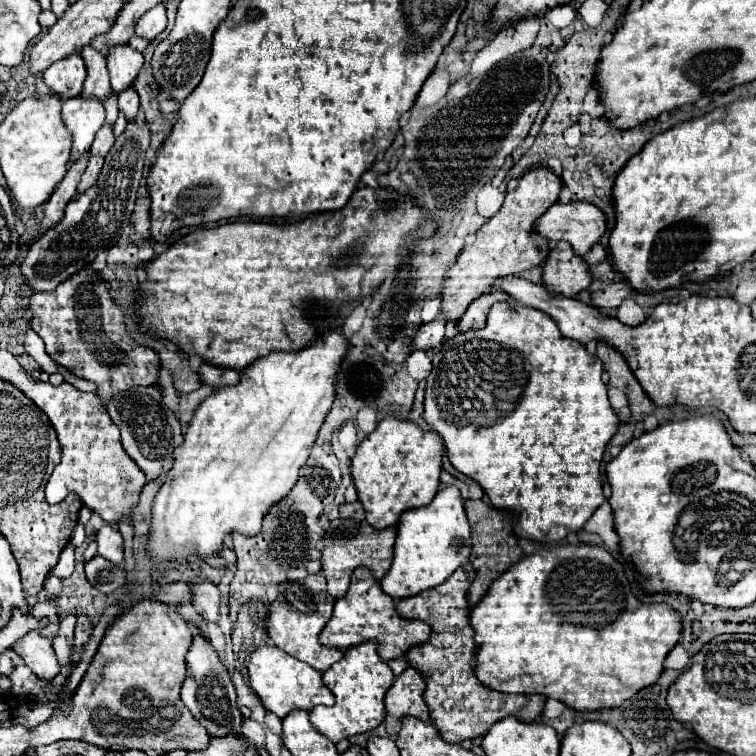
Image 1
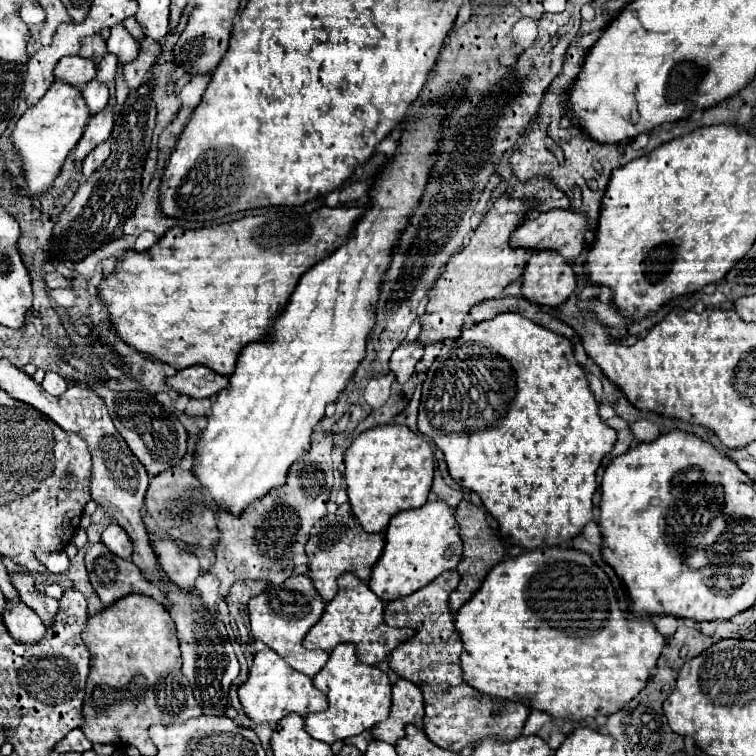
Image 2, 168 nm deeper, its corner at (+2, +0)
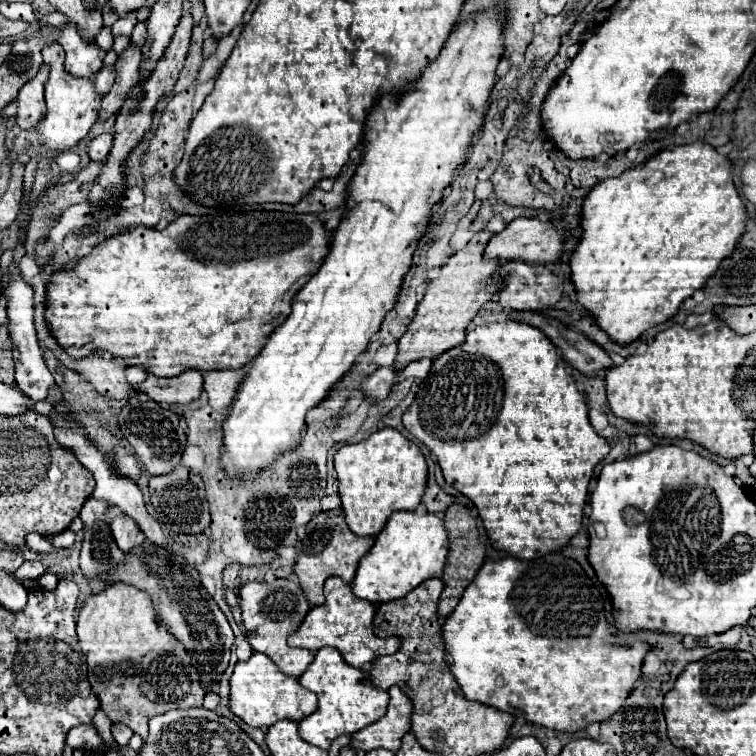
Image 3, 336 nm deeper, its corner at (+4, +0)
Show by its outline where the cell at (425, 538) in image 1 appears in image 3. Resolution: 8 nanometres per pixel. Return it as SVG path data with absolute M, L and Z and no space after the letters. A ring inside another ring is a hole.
M394 512L388 518L384 530L376 536L372 550L358 564L356 576L350 584L352 592L358 598L368 600L372 604L402 598L424 580L440 576L446 562L446 554L448 554L448 534L438 516L434 514L418 516L416 512Z

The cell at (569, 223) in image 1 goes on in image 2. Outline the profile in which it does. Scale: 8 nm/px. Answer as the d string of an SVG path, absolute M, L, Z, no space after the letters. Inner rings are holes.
M550 210L538 214L538 218L528 218L514 234L512 234L512 246L520 248L532 248L532 250L558 250L568 262L572 258L578 258L584 248L584 234L588 230L588 216L582 212L572 210Z

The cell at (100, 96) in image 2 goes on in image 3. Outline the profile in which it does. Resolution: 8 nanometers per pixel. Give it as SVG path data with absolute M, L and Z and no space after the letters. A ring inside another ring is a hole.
M112 66L112 68L102 68L102 70L96 74L96 78L94 78L96 92L104 96L104 94L110 90L110 86L114 84L114 78L116 78L116 74L114 74L114 66Z

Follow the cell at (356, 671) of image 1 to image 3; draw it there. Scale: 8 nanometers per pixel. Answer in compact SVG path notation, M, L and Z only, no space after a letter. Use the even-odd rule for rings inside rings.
M320 648L320 650L316 652L312 664L310 664L310 666L306 668L306 672L298 678L298 682L300 682L304 688L308 688L310 692L314 692L314 694L318 696L318 710L316 710L314 714L306 716L304 720L300 720L300 724L298 724L298 736L300 736L304 742L312 744L312 746L318 746L318 748L324 748L324 750L326 750L334 738L338 738L338 736L342 736L342 734L348 734L348 736L350 736L350 734L362 730L364 726L368 726L368 724L380 720L380 718L386 714L388 692L374 688L372 682L370 682L370 678L368 678L362 670L348 666L348 664L342 660L340 652L334 650L334 648Z

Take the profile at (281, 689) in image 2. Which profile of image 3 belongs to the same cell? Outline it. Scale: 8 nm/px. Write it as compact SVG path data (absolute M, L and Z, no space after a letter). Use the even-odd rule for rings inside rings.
M254 652L246 662L238 662L230 676L230 712L238 716L242 722L254 728L268 728L278 720L294 720L300 722L308 714L316 712L318 700L316 694L302 688L296 678L282 674L274 662L260 652Z

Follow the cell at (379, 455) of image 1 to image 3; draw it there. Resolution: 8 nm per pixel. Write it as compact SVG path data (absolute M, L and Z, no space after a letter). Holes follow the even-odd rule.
M382 428L358 444L344 444L334 454L334 468L346 522L358 536L380 534L388 516L396 510L416 510L428 476L428 466L420 448L394 428Z

